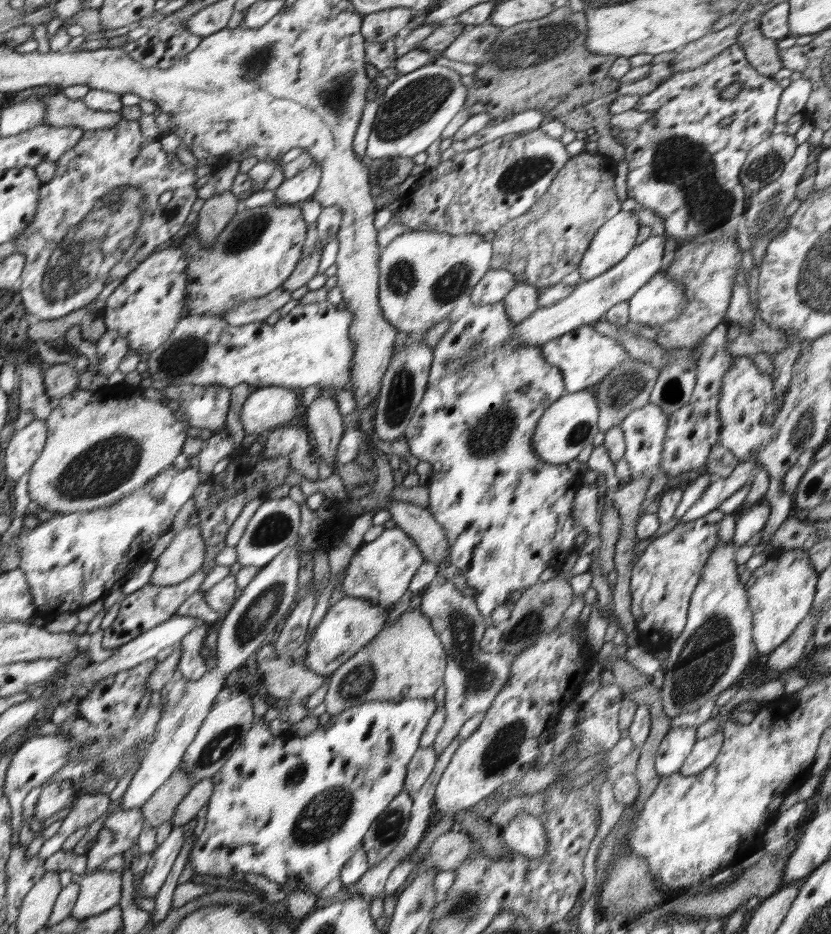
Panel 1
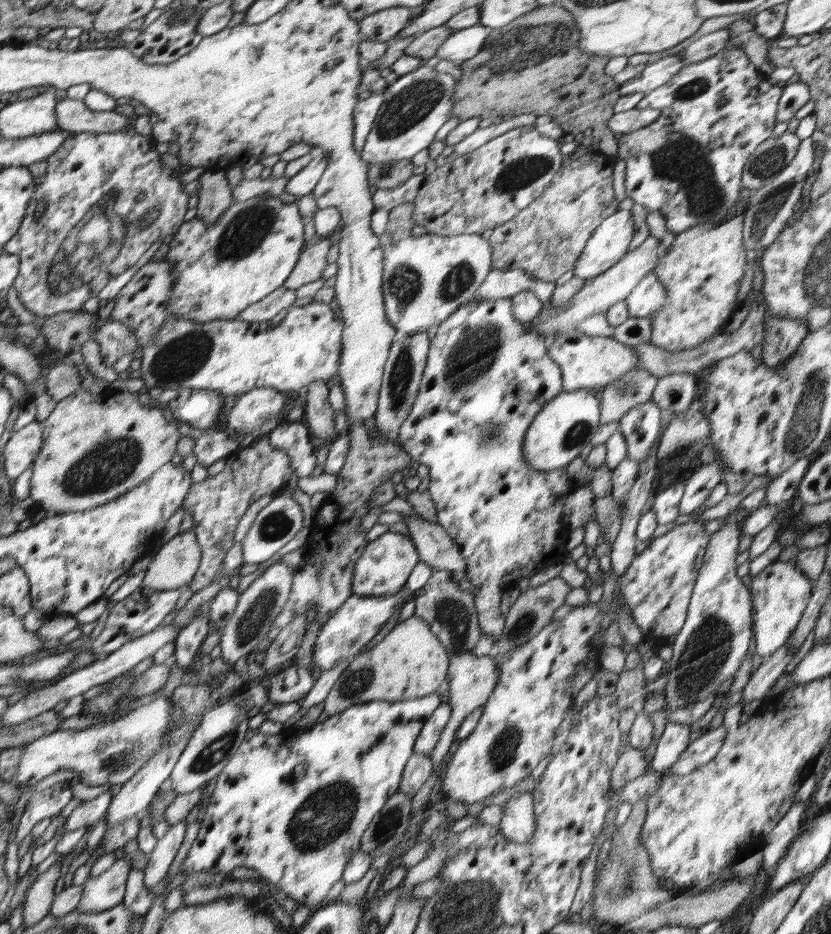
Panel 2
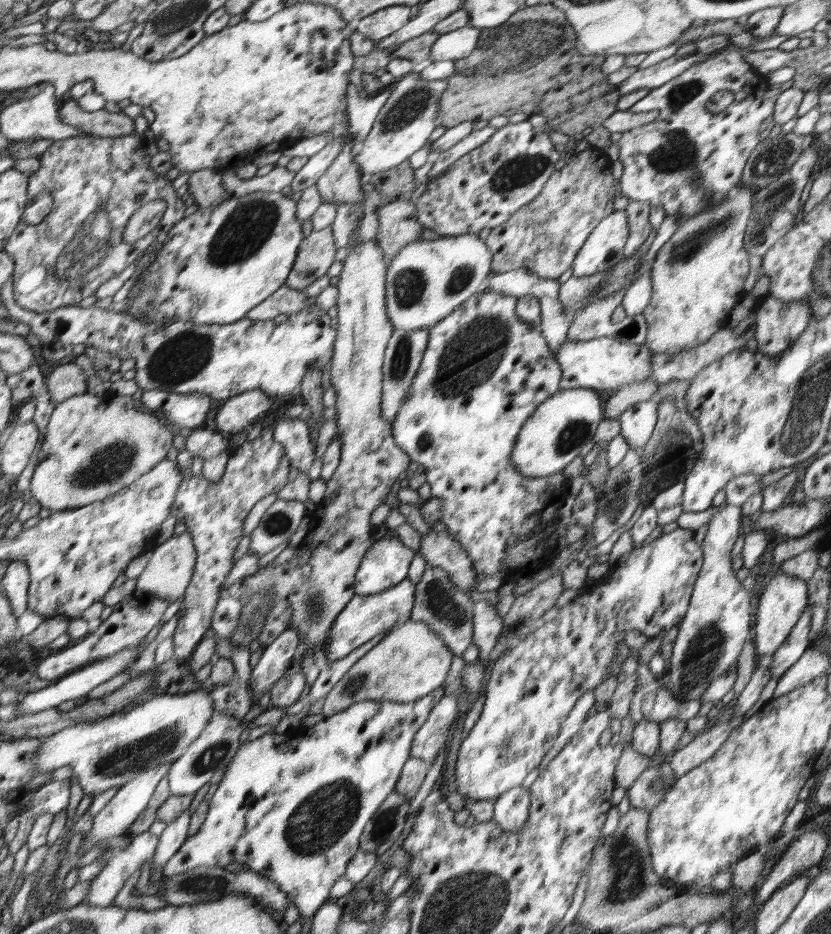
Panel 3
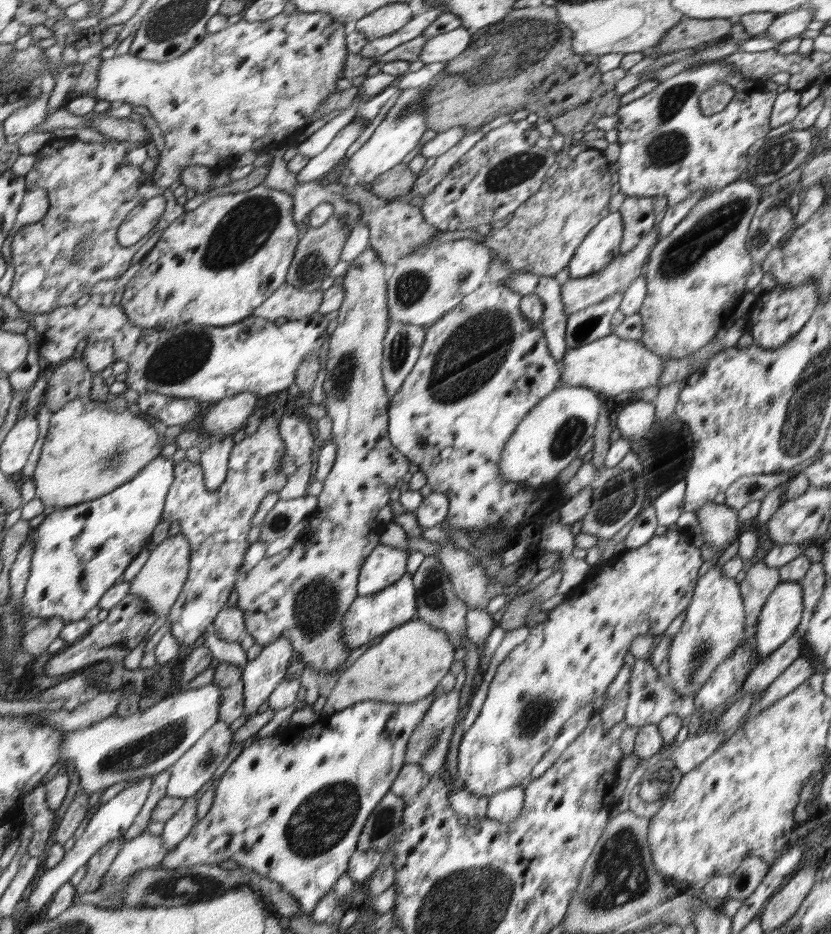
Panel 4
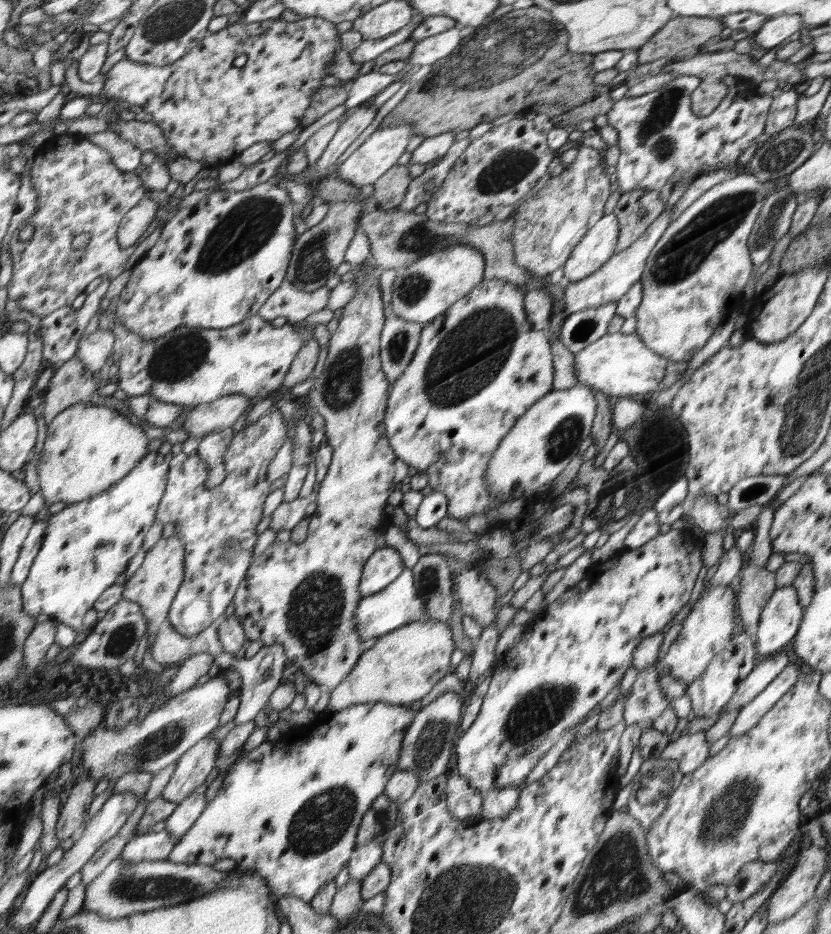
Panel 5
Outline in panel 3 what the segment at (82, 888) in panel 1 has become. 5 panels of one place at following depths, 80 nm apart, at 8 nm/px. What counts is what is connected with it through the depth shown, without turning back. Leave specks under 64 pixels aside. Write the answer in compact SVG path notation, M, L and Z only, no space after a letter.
M146 831L133 837L125 849L115 851L96 878L92 879L84 903L101 907L114 904L114 898L130 875L144 862L152 863L158 842L156 835Z

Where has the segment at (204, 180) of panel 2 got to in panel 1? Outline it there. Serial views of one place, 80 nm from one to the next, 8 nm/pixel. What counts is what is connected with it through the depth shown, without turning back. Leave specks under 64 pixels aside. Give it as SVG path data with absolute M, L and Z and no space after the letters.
M232 191L222 192L205 200L197 213L197 233L203 247L211 247L222 229L231 221L238 204L237 196Z

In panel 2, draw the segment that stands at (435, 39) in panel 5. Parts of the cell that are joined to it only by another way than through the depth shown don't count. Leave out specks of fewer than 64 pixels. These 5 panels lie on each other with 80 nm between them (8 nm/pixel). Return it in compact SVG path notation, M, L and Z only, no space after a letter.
M479 23L475 26L454 31L438 48L436 57L453 63L468 63L476 54L486 47L486 38L492 34L492 29Z

